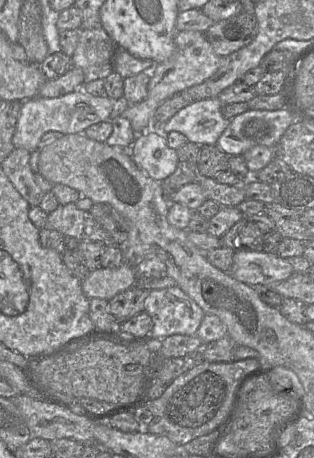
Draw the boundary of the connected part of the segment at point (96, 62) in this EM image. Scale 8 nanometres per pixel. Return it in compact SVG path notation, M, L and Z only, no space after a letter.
M102 28L79 29L76 49L71 56L72 66L84 73L85 83L105 79L113 69L117 45Z

